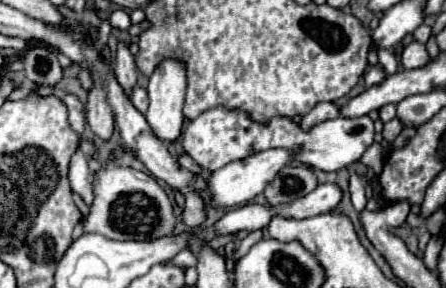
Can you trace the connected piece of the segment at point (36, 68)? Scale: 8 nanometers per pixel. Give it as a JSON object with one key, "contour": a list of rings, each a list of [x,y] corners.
{"contour":[[[31,46],[29,50],[25,50],[21,60],[25,76],[39,86],[55,86],[63,76],[63,70],[57,62],[57,54],[51,48]]]}

